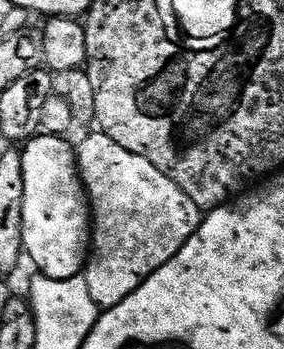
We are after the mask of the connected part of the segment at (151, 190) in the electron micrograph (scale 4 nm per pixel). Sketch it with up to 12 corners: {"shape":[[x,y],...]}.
{"shape":[[103,133],[75,147],[101,259],[161,259],[184,193]]}

